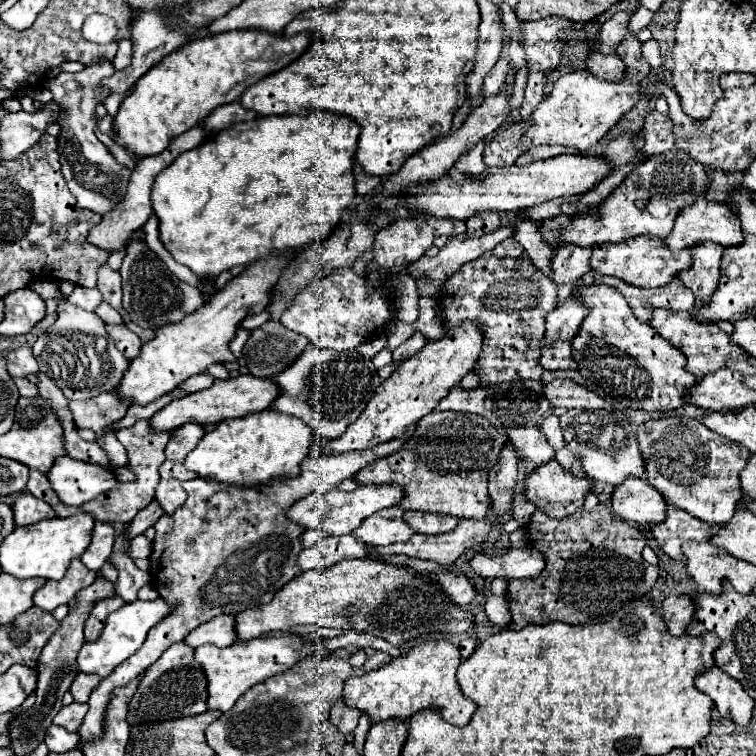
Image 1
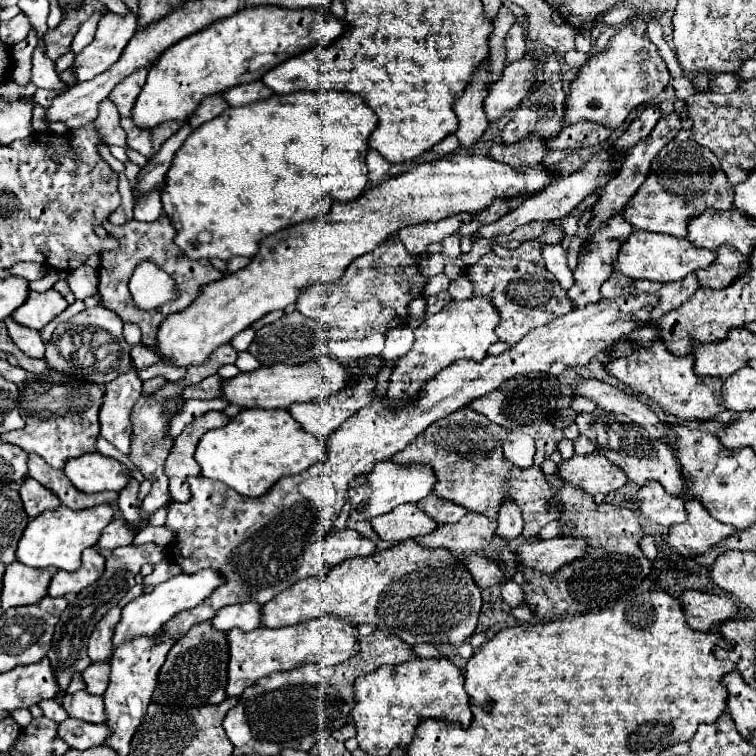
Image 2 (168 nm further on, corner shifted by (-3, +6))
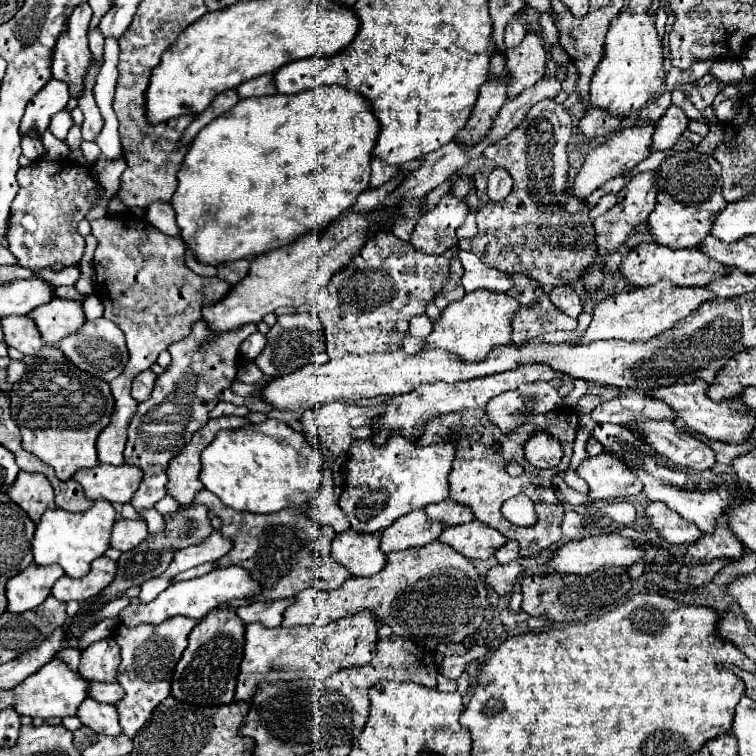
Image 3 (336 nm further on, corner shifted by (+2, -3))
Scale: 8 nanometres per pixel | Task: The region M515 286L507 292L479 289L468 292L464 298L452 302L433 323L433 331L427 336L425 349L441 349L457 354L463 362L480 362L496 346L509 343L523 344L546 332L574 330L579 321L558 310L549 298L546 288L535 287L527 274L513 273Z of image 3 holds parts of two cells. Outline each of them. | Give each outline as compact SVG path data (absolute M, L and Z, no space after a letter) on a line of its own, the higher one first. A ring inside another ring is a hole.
M513 273L511 274L511 280L515 286L511 287L510 291L507 291L507 294L512 298L516 298L519 302L520 311L515 313L515 316L512 320L511 326L511 343L514 344L523 344L523 342L529 342L533 339L536 339L546 332L557 331L557 330L574 330L578 325L579 321L572 318L558 310L554 303L551 302L549 298L549 293L546 288L535 287L533 279L527 274Z
M479 289L468 292L464 298L452 302L433 323L433 331L427 336L425 349L441 349L457 354L463 362L480 362L496 346L511 343L512 320L520 311L516 298L507 292Z

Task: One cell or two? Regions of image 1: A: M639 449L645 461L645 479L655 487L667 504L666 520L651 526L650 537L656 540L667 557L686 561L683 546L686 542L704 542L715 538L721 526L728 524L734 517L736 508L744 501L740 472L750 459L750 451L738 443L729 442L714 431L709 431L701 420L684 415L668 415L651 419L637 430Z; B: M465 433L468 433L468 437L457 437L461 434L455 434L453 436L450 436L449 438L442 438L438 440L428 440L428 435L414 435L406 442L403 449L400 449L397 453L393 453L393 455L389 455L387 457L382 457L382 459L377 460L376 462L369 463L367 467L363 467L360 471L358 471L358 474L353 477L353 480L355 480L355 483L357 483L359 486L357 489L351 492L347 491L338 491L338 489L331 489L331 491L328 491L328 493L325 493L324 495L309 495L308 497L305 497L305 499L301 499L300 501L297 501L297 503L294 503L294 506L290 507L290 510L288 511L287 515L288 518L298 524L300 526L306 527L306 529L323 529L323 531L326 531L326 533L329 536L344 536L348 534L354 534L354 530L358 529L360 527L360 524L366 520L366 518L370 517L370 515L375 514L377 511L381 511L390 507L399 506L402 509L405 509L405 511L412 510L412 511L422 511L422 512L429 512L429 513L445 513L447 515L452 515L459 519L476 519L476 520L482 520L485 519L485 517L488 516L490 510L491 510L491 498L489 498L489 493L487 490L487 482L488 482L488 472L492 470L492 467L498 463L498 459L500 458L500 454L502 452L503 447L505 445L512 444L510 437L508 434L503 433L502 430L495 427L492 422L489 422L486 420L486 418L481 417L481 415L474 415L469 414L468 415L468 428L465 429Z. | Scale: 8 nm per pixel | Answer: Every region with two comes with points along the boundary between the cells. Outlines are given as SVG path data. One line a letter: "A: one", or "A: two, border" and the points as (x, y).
A: two, border (667, 504), (674, 504), (705, 522), (721, 525)
B: two, border (359, 485), (399, 484), (404, 491), (398, 503), (399, 505)

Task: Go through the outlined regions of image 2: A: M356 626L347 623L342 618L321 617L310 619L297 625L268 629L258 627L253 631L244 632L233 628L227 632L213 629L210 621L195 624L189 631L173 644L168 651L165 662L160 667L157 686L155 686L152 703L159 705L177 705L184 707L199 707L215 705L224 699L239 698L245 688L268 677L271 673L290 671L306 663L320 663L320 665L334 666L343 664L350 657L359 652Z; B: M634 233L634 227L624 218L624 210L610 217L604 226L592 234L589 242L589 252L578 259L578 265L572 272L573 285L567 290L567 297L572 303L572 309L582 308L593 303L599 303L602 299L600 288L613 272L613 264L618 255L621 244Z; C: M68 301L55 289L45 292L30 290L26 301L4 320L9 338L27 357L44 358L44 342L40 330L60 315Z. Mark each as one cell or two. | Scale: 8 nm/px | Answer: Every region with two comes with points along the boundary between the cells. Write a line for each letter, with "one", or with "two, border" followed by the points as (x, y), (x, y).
A: two, border (226, 632), (228, 660), (225, 693), (227, 698)
B: one
C: two, border (9, 316), (16, 322), (39, 331)

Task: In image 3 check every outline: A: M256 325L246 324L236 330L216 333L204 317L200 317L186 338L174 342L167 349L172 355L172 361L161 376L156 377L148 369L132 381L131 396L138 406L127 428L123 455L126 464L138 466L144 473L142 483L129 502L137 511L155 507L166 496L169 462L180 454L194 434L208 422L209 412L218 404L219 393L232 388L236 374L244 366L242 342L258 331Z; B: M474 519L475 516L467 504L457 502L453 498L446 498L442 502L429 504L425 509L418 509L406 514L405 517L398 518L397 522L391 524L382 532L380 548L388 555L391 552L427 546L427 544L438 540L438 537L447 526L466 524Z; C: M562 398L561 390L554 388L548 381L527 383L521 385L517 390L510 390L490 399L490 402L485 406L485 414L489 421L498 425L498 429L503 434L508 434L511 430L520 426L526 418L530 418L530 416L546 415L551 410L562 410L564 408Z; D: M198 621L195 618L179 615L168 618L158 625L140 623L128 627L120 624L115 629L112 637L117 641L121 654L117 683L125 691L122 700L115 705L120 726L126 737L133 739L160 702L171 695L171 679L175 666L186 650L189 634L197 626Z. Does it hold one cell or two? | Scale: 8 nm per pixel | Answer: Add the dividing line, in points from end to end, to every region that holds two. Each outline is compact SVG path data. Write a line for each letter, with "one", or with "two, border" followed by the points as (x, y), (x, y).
A: two, border (157, 377), (150, 395), (138, 403)
B: two, border (425, 509), (424, 511), (432, 519), (441, 520), (447, 525)
C: one
D: one

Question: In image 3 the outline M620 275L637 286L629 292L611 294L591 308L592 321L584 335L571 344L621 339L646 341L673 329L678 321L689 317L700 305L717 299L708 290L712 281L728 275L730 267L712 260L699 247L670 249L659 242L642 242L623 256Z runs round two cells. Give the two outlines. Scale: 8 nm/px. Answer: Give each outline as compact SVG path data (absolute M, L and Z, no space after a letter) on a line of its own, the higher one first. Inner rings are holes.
M642 242L623 256L620 275L637 287L645 287L660 281L671 281L677 286L708 287L712 281L728 275L730 267L712 260L699 247L670 249L659 242Z
M660 281L651 286L636 287L629 292L611 294L591 308L592 321L584 335L571 344L587 344L598 340L621 339L623 341L646 341L673 329L678 321L689 317L700 305L717 296L708 287L677 286L671 281Z

